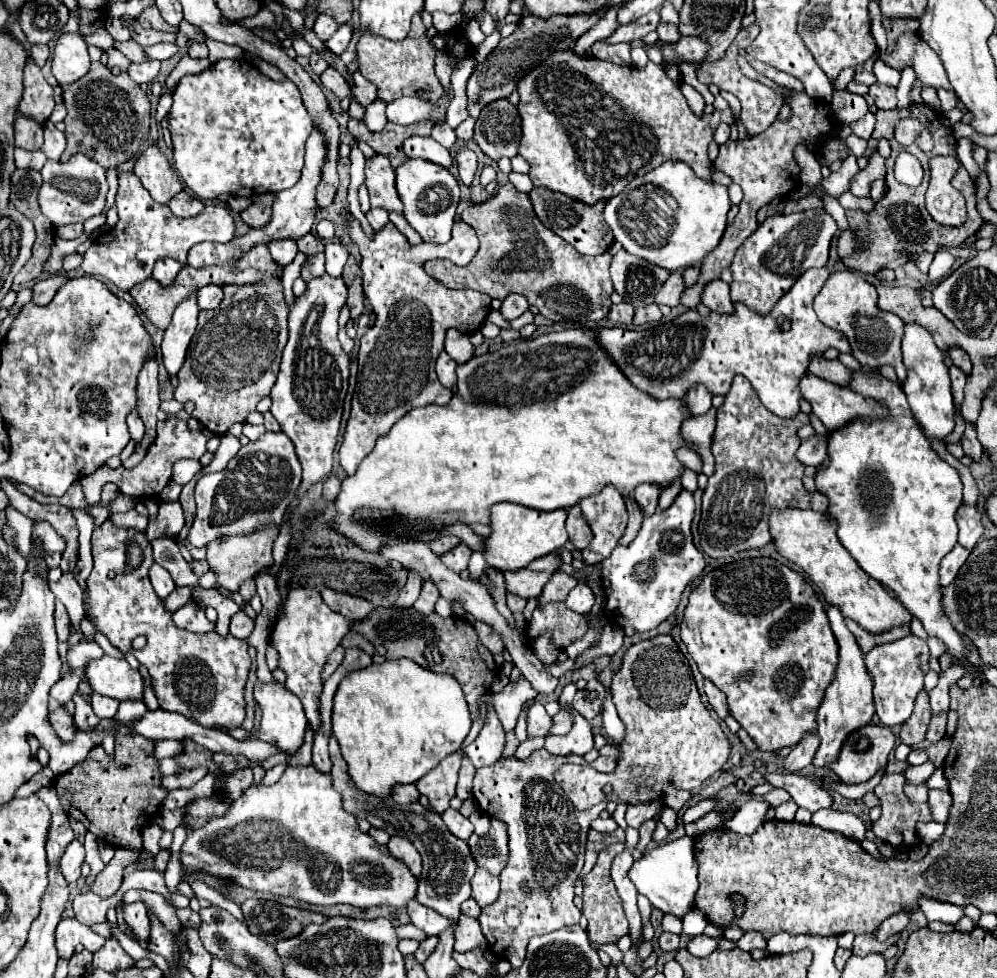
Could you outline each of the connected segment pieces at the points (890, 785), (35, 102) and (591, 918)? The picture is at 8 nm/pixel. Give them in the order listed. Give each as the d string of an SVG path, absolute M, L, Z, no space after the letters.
M884 775L874 789L882 815L872 823L872 831L892 847L912 847L918 843L916 821L932 821L928 803L910 803L902 791L904 775Z
M28 61L24 69L24 97L16 113L30 117L36 123L46 123L52 111L54 111L52 87L42 77L40 67Z
M612 843L606 849L602 849L598 853L598 861L594 865L594 869L582 877L582 885L584 885L584 893L582 893L582 915L588 919L588 937L592 945L602 945L602 943L616 943L622 935L628 933L628 919L624 915L622 909L622 899L610 879L610 865L612 859L624 849L624 843Z

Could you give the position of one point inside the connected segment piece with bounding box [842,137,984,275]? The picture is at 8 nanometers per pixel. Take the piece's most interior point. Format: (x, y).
(899, 225)

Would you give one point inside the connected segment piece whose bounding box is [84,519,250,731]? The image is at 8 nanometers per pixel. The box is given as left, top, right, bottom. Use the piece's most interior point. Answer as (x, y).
(200, 675)

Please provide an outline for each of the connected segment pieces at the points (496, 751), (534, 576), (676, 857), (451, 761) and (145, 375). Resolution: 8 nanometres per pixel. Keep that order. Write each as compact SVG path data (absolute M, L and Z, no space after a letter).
M488 693L488 715L486 715L486 723L480 729L480 735L462 749L464 755L468 755L474 763L474 767L484 767L484 765L494 765L504 751L504 727L496 715L496 709L492 705L492 697L494 693Z
M550 553L546 557L540 557L538 561L532 561L530 565L516 569L516 571L504 571L504 579L506 579L506 591L522 597L522 599L530 599L530 597L538 597L546 585L546 581L550 579L552 573L556 573L556 569L560 567L560 559Z
M680 837L670 843L662 843L654 849L646 849L640 859L628 871L630 881L636 885L638 893L648 897L648 901L662 913L672 913L684 917L694 905L694 893L698 889L696 861L692 853L692 837Z
M450 753L450 757L444 757L438 767L434 767L430 773L426 773L422 779L416 781L418 791L428 797L430 805L442 813L448 809L450 799L454 797L456 779L460 769L460 753Z
M154 355L146 357L144 367L138 373L138 405L136 405L136 409L146 425L146 433L144 433L142 441L136 445L130 459L126 459L122 463L126 469L132 469L134 465L138 465L142 461L142 457L146 455L146 449L150 447L150 443L156 437L156 413L160 409L160 391L158 391L158 359Z

